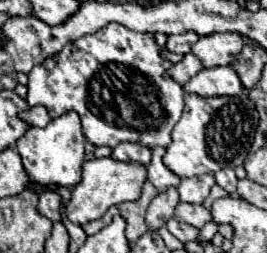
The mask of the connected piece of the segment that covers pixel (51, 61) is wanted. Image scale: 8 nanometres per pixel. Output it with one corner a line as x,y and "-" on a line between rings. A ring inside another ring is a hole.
108,23
100,31
80,37
66,45
54,57
48,57
44,63
36,65
28,75
28,105
44,105
52,117
64,115
66,109
74,109
82,119
84,135
90,143
116,147
122,141
136,141
150,149
168,147
170,133
178,123
184,109
184,89
168,77
168,69
174,65
162,57
164,47
160,47
152,33
136,33
126,29
120,23
-
88,109
98,109
88,115

